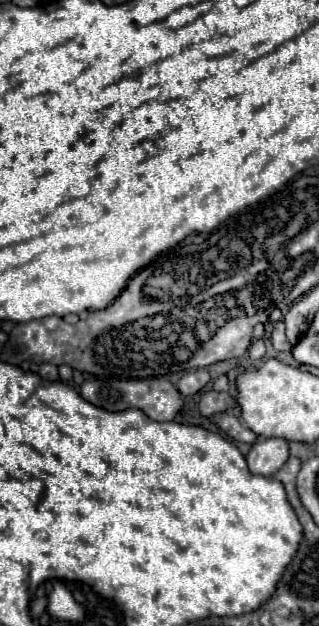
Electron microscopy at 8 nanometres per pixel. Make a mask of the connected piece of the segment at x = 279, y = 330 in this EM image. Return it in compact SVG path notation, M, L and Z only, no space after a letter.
M277 321L275 327L273 327L271 343L273 343L273 347L275 347L277 351L291 351L291 343L289 343L287 337L285 337L285 325L283 325L281 321Z

